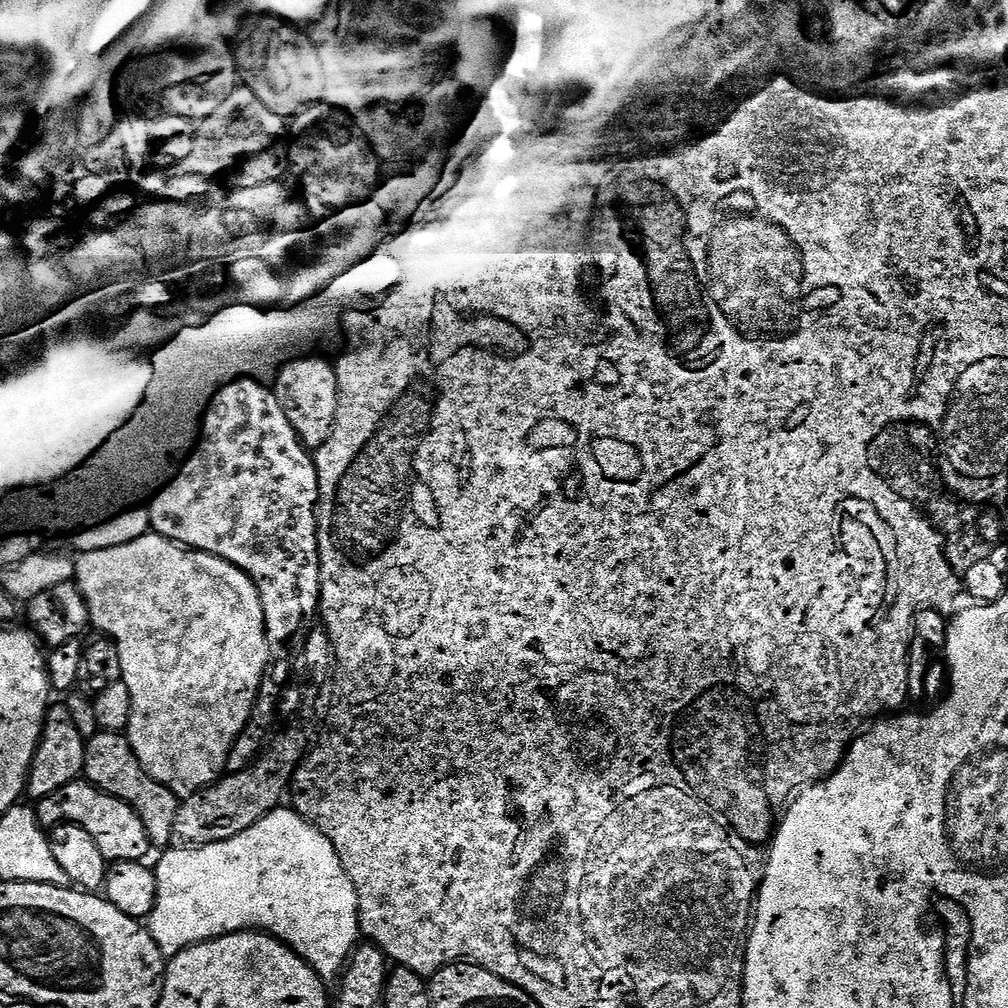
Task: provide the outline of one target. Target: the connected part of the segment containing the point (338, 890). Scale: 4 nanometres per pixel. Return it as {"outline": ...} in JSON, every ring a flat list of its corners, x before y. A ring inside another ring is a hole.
{"outline":[[283,806,272,815,265,817,254,829,254,834,243,835,232,843,218,844,210,848,196,848,184,850,181,856,168,856,160,865,155,865,156,885,156,909,152,912,146,927,151,932,154,942,162,950,166,958,177,956,188,948,195,948,198,944,205,944,207,940,217,940,223,936,229,936,235,932,267,932,275,940,280,940,288,948,293,948,308,965,320,975,321,980,331,982,345,971,346,965,351,961,362,940,362,917,360,914,360,895,356,892,354,882,348,876,347,870,342,866,338,854,331,842,312,825,309,820,303,820,291,807]]}

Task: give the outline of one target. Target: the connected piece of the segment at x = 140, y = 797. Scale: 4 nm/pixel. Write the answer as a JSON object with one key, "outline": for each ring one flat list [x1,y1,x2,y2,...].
{"outline":[[99,732,87,745,88,757,84,763,84,776,87,783,98,788,108,796,118,798,129,804,142,818,142,826,146,826,146,834,150,834,153,845,157,849,164,848,178,832,182,801,169,788,162,786,138,762,132,745,123,735,115,732]]}

